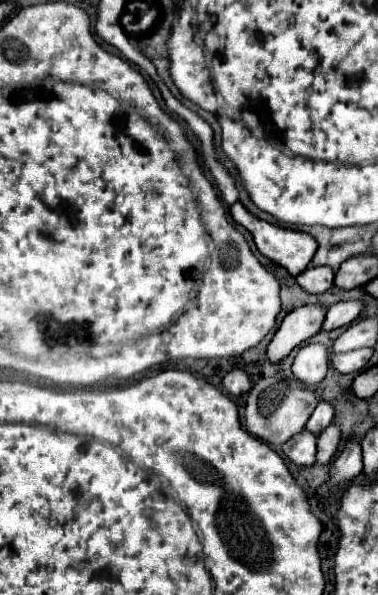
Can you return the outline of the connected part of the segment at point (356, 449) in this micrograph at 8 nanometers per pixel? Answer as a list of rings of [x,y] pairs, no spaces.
[[[348,440],[340,456],[332,462],[330,484],[342,486],[362,472],[362,446],[358,440]]]

